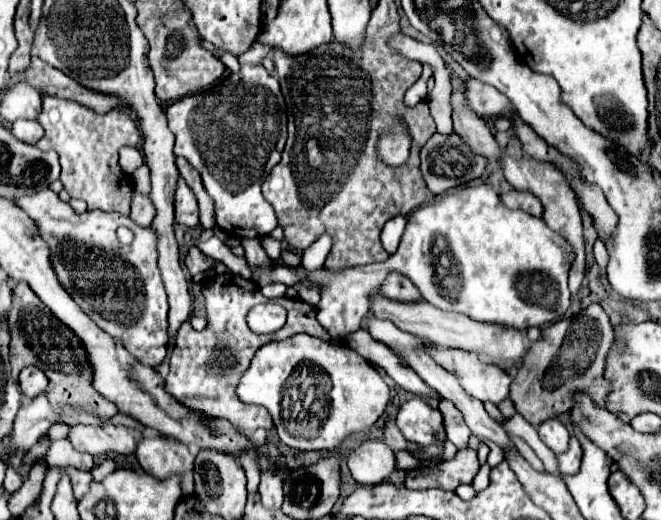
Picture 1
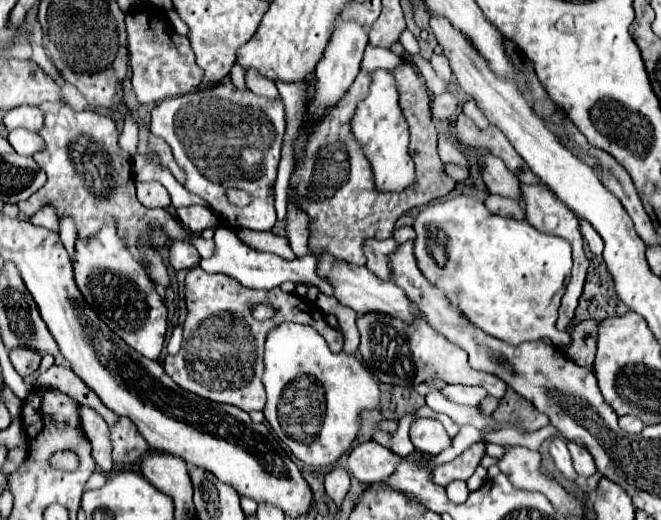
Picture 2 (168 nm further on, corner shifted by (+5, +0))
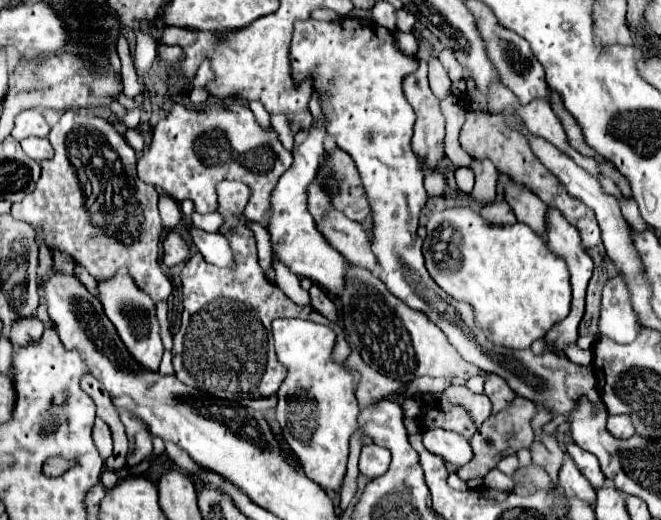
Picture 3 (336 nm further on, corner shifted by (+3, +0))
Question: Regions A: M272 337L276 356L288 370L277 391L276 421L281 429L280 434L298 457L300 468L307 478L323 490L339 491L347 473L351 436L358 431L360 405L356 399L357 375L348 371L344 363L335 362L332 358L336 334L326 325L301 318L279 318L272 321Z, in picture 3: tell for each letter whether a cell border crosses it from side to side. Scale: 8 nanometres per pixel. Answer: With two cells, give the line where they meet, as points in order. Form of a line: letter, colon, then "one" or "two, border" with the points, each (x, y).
A: one

